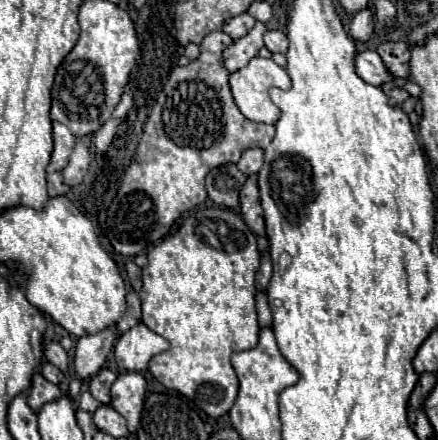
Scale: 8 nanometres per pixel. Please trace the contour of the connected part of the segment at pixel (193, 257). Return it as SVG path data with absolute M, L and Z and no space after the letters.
M204 207L190 211L180 229L148 253L148 265L142 269L142 289L138 293L142 323L170 341L168 351L150 359L150 373L164 387L180 391L192 399L214 419L228 413L238 397L238 377L230 365L230 355L258 345L260 327L254 303L258 265L260 251L256 235L246 227L246 223L230 209Z

